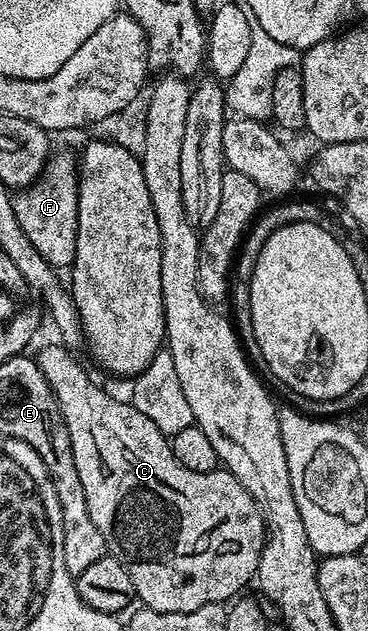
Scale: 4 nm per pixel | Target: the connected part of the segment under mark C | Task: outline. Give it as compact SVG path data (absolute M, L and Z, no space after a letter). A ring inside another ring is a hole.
M58 342L43 347L37 354L37 362L41 373L45 373L45 379L49 381L49 387L53 389L57 405L61 409L61 417L65 417L65 425L69 429L69 441L73 445L73 461L77 461L77 474L81 477L81 489L85 489L85 501L89 504L89 517L93 517L93 525L101 529L101 537L105 537L105 545L108 552L129 573L129 581L133 581L138 602L145 607L152 607L161 613L189 613L193 609L201 609L201 605L210 603L226 604L234 600L240 594L239 591L247 582L256 578L263 544L265 542L265 524L263 514L259 507L249 497L249 493L237 480L230 475L226 469L216 469L209 473L197 473L193 469L185 469L181 461L171 452L171 441L164 435L148 417L139 412L130 401L122 403L114 399L107 391L102 391L93 380L87 376L87 371L74 359L72 352Z

